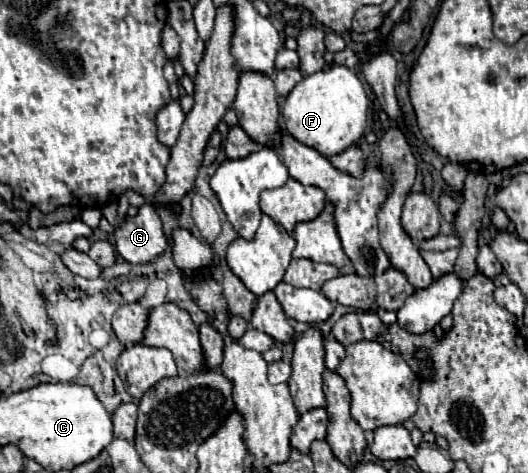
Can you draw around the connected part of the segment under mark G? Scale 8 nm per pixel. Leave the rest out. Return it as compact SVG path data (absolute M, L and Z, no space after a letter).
M145 202L135 216L115 228L115 248L131 264L147 264L167 248L167 238L153 204Z

